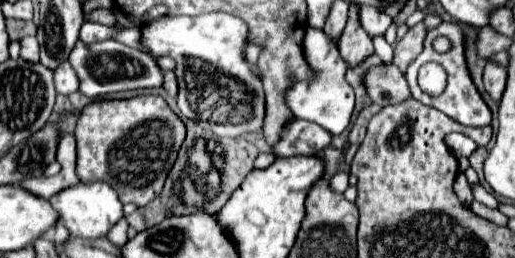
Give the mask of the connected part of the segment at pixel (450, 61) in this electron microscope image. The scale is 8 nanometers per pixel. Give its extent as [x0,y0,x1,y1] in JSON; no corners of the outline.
[404,23,492,127]

